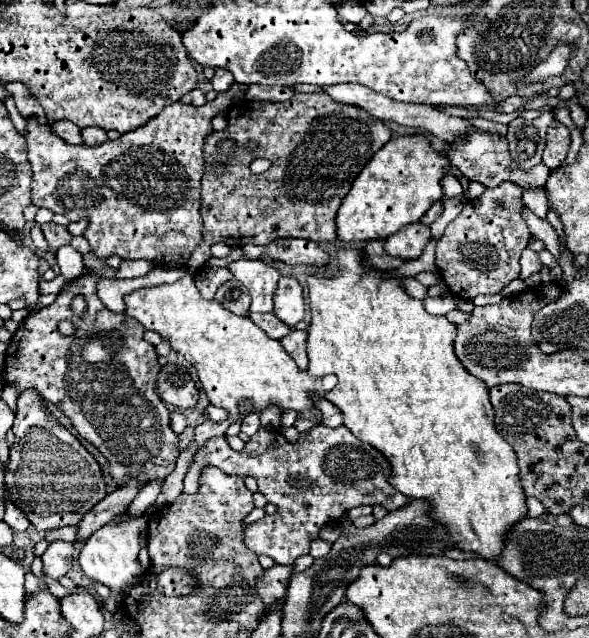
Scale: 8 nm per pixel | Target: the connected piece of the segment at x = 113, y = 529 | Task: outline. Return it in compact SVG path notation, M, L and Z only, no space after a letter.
M124 517L120 523L108 523L102 529L98 529L84 543L84 547L80 551L80 557L78 557L78 563L80 563L82 571L84 571L84 575L98 581L98 583L104 583L106 587L110 587L112 591L116 591L120 595L128 593L128 589L138 585L140 577L144 575L144 571L140 569L138 561L136 561L136 555L140 551L138 537L140 537L142 529L148 527L146 523L148 521L144 517L138 517L138 519Z

